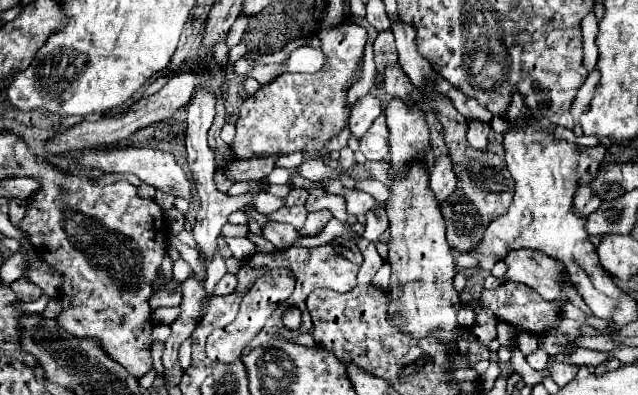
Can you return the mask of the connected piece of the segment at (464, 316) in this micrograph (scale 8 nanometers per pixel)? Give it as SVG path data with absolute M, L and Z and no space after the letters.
M461 308L458 312L457 321L460 327L471 328L475 324L476 313L469 308Z

